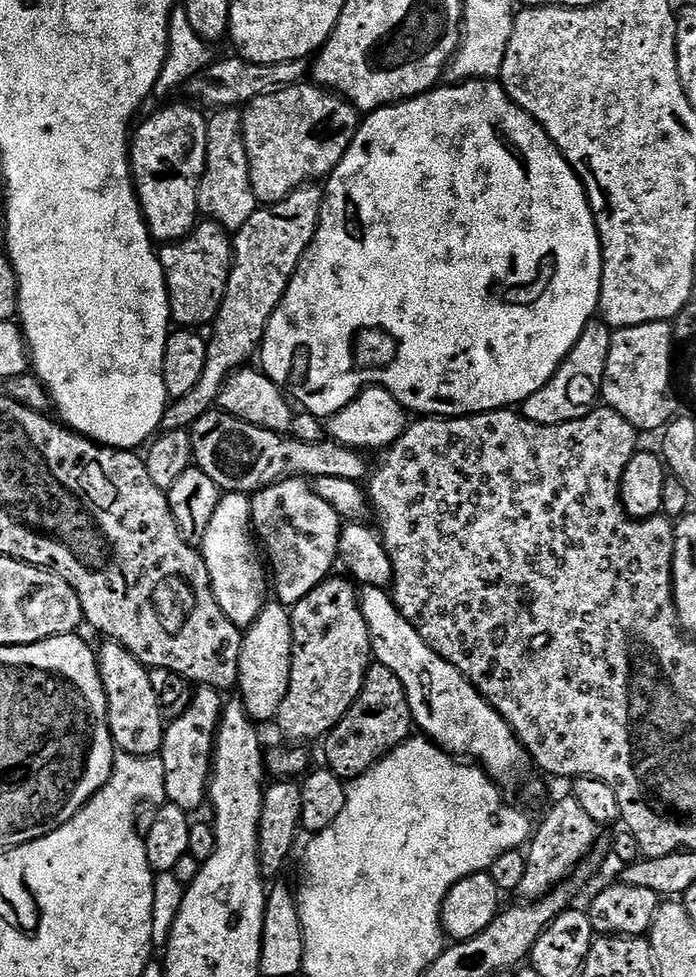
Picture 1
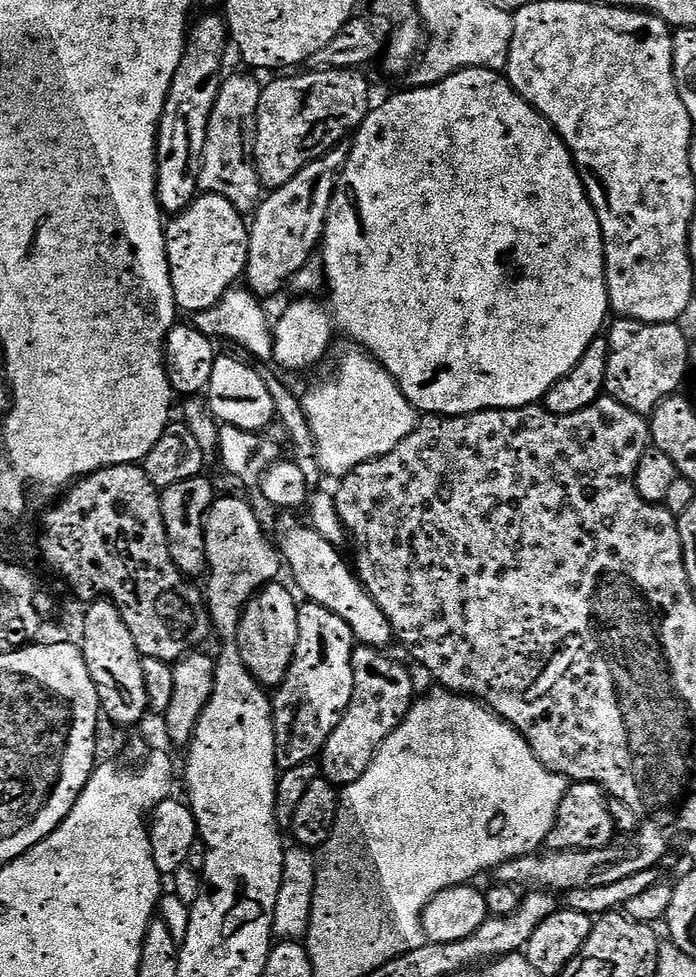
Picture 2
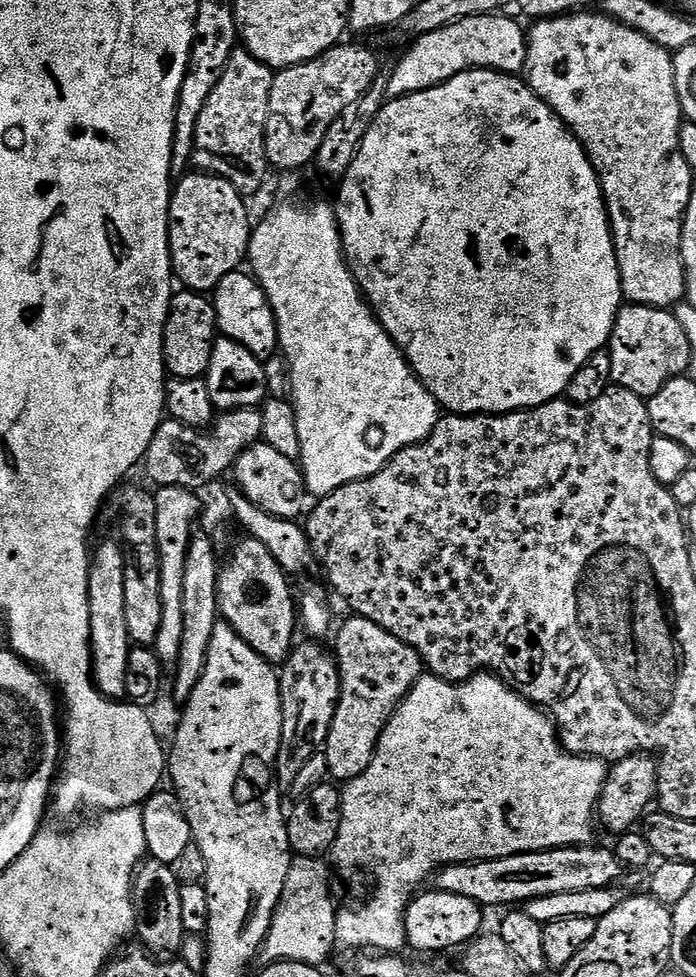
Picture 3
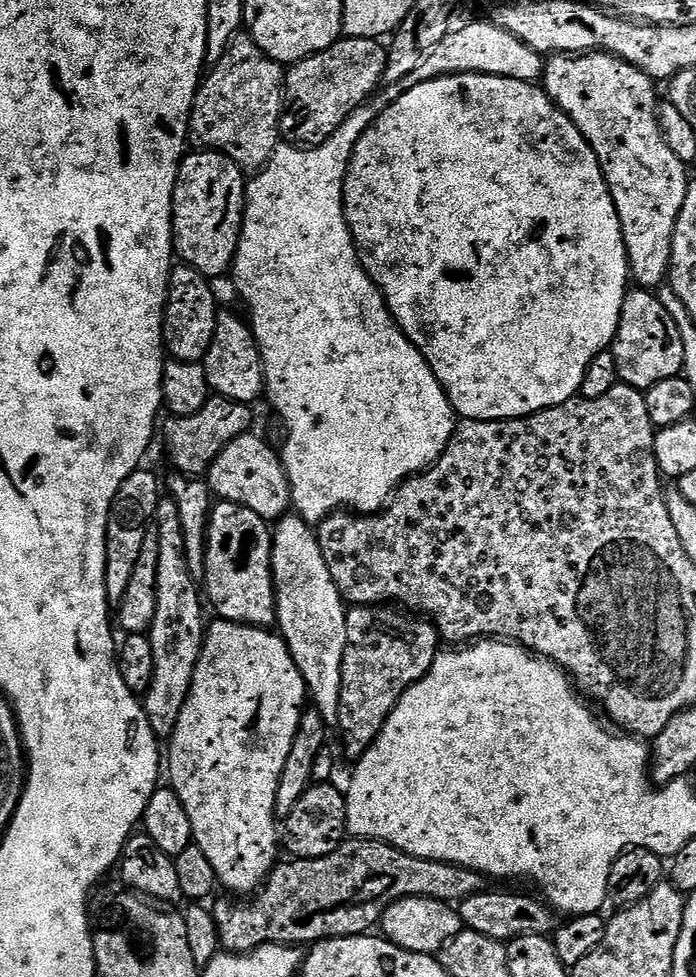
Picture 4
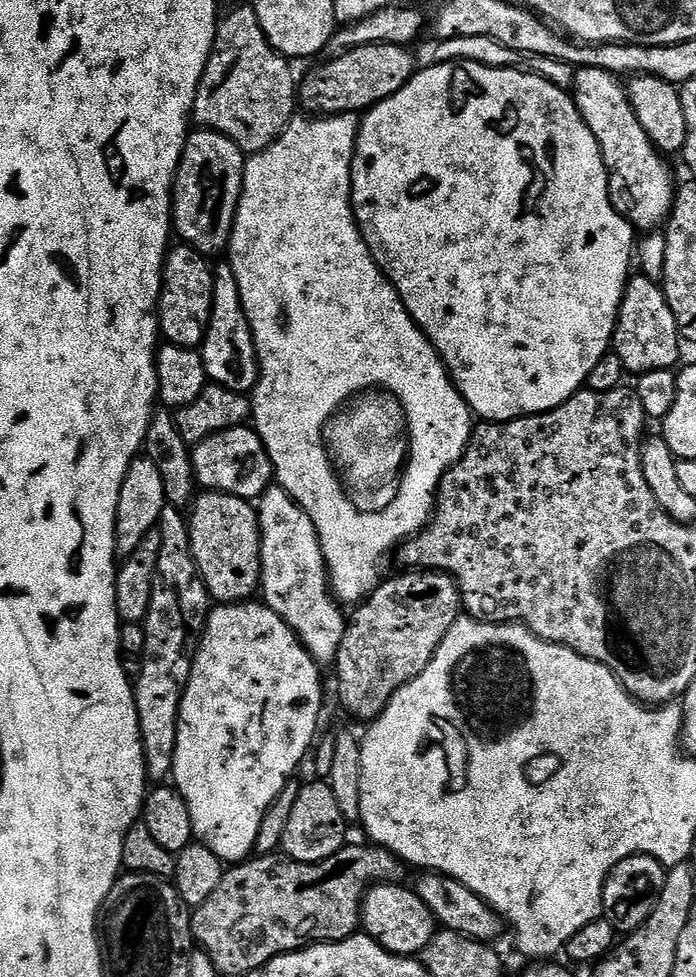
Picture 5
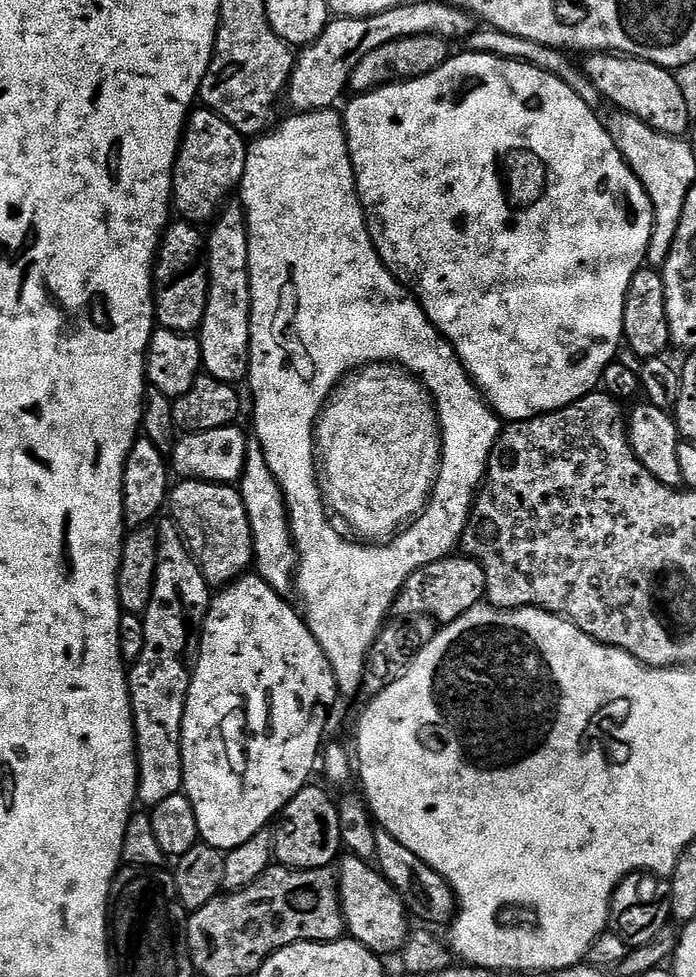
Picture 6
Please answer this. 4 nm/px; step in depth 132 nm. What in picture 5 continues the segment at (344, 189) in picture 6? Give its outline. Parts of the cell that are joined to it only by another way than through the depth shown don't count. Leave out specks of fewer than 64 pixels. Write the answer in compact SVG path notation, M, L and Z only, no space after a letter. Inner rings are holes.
M341 112L339 114L328 114L323 118L309 118L307 115L300 114L297 115L293 120L284 127L284 133L273 142L268 148L262 149L261 152L251 153L245 159L244 162L244 185L240 191L240 201L236 207L236 217L232 223L232 238L228 241L228 246L226 249L226 260L227 263L231 264L234 270L234 278L238 282L238 290L240 291L240 297L242 298L242 306L244 307L244 313L248 319L248 325L252 331L252 337L254 338L254 346L256 347L256 362L260 366L260 375L256 378L256 386L252 389L250 393L250 403L252 406L252 415L250 417L251 423L254 425L256 432L262 438L262 442L266 446L266 454L270 458L272 463L272 471L274 473L274 480L279 487L285 488L290 494L290 498L296 500L296 505L303 510L304 513L310 518L310 522L314 522L314 530L320 535L320 545L322 546L322 554L324 555L324 562L328 566L328 579L330 581L330 587L339 603L341 605L347 606L347 604L352 604L351 606L356 606L361 603L367 597L368 593L373 592L374 589L382 582L382 575L380 576L380 567L384 564L384 555L387 552L395 553L399 549L400 545L404 543L405 540L417 536L420 531L427 526L429 520L432 518L432 513L434 511L434 505L436 503L436 498L438 495L438 489L440 487L440 479L446 475L449 470L459 462L464 456L464 451L468 449L468 444L472 441L472 434L474 431L474 417L471 408L468 407L467 402L462 398L462 394L457 390L456 385L452 383L451 376L448 375L447 368L444 367L444 361L440 358L440 353L436 351L435 346L433 346L427 338L424 337L424 331L418 327L413 321L411 314L406 310L406 306L400 300L400 296L396 293L396 288L391 284L387 278L384 277L383 272L380 271L380 267L372 261L372 255L370 250L366 246L364 241L364 236L360 232L360 228L356 225L356 217L352 215L352 156L356 152L356 135L360 132L360 121L361 117L357 115L356 112ZM383 389L388 395L394 397L400 404L400 409L404 412L404 419L406 421L406 439L408 441L408 459L404 466L404 485L403 491L400 492L400 499L390 500L387 505L387 511L384 512L384 516L356 516L356 512L352 512L352 508L348 508L348 504L344 504L344 496L340 496L340 487L338 484L341 479L328 455L328 449L322 443L322 426L327 425L328 421L333 419L341 411L340 404L347 405L349 401L353 399L357 394L367 393L369 390Z

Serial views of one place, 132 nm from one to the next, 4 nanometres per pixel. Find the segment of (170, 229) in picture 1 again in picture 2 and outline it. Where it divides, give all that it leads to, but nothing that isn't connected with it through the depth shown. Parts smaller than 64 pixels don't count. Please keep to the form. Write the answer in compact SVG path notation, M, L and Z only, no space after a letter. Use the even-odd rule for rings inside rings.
M204 14L200 21L193 23L190 35L184 45L182 62L174 74L174 82L168 91L164 113L160 119L160 129L156 135L156 197L160 199L160 207L165 213L175 214L186 210L190 202L198 195L198 165L202 159L202 150L206 146L206 130L208 116L220 92L222 75L220 63L224 60L224 43L229 43L228 26L225 17L220 14Z

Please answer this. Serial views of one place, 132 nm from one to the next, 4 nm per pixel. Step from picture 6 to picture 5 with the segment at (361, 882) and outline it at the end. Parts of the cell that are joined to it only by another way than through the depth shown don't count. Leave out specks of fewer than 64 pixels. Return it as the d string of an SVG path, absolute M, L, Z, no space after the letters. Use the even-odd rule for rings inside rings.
M400 882L378 884L364 893L362 913L364 912L363 931L374 942L378 942L388 952L396 956L415 957L431 942L438 931L432 911L422 902L422 898L411 887L403 888Z

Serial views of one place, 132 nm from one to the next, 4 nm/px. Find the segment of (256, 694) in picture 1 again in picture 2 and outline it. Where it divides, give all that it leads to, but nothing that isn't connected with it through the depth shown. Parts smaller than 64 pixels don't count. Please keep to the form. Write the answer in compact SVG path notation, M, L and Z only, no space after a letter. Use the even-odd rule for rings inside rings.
M280 582L264 585L240 613L240 625L234 633L234 643L250 674L261 686L275 690L286 678L298 642L298 600L292 597L291 587L283 588Z

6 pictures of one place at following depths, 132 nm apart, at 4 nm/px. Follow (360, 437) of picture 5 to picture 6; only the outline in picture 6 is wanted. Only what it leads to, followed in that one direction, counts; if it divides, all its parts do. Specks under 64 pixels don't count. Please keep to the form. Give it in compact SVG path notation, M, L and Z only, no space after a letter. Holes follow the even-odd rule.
M391 362L366 364L363 368L349 372L333 388L331 396L328 397L328 403L324 405L320 418L316 422L314 443L316 446L316 482L320 485L320 495L332 500L332 504L336 504L336 508L340 508L340 512L344 512L344 516L348 516L348 520L352 520L352 524L360 528L360 532L380 536L380 533L392 532L392 528L396 528L396 524L400 524L404 516L412 516L412 512L420 508L420 500L424 500L424 492L428 492L428 484L432 484L432 468L437 468L437 459L440 457L440 427L436 418L436 406L423 384L405 369Z

